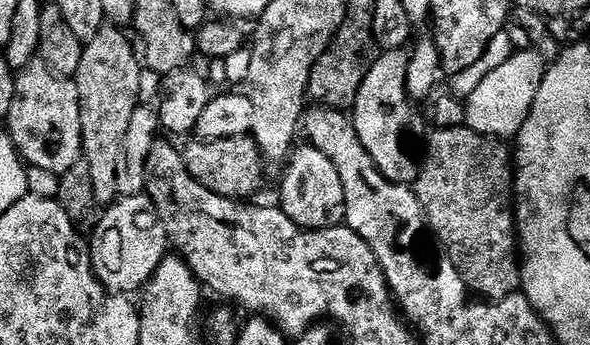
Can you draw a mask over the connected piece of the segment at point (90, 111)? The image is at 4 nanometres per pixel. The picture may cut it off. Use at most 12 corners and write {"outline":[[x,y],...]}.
{"outline":[[120,27],[85,43],[82,157],[103,208],[141,105],[140,55]]}

